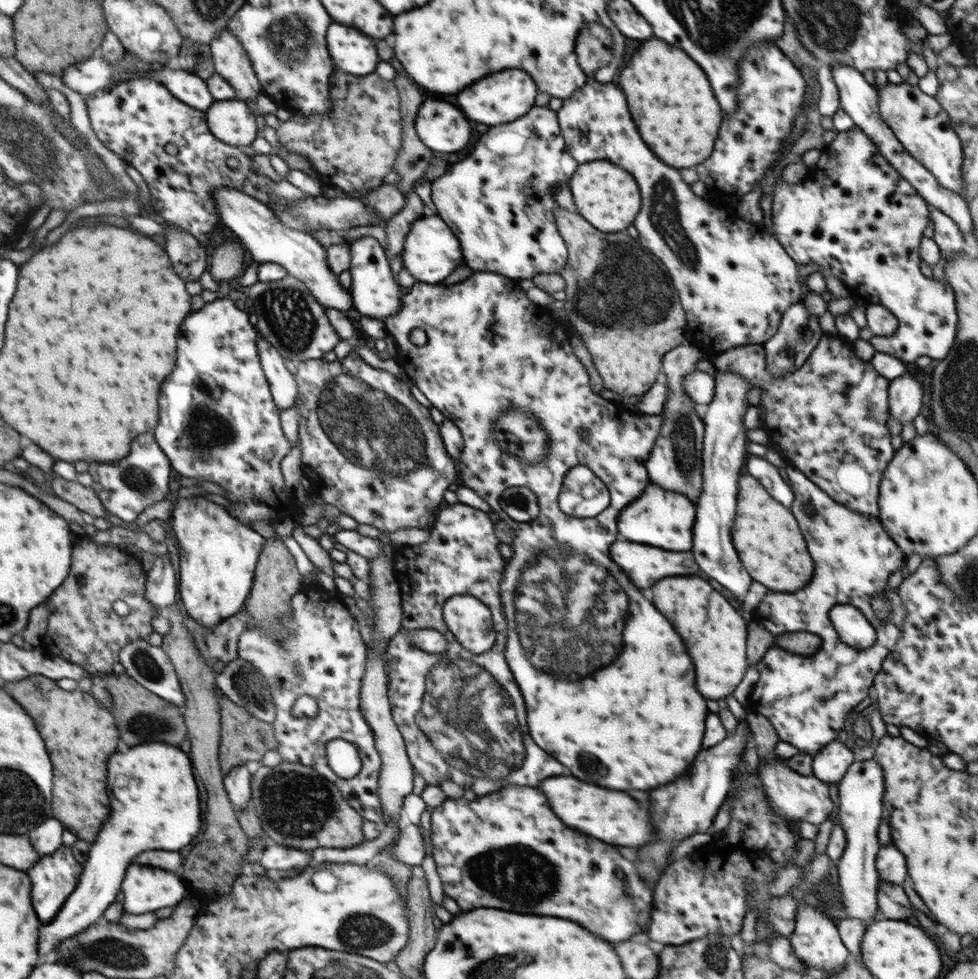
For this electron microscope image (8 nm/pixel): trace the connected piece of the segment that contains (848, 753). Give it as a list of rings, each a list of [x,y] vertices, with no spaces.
[[[836,739],[813,754],[813,776],[823,784],[837,785],[856,760],[851,743],[844,744]]]

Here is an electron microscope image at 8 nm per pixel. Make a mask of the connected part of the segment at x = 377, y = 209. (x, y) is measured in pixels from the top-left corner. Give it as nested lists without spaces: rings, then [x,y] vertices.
[[[382,183],[362,198],[364,203],[368,203],[378,217],[384,221],[398,214],[405,206],[407,197],[396,187],[396,185]]]

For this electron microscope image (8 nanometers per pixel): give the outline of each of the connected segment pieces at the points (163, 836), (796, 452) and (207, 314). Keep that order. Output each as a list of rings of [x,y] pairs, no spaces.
[[[142,744],[130,748],[128,752],[118,752],[114,760],[110,760],[110,788],[114,788],[114,820],[106,824],[106,832],[102,832],[102,840],[94,840],[90,844],[88,858],[85,861],[85,872],[82,872],[76,891],[66,899],[65,906],[50,923],[42,925],[41,954],[46,956],[56,950],[68,938],[81,934],[92,924],[103,919],[104,910],[116,900],[129,867],[134,858],[146,850],[184,850],[184,846],[196,842],[194,838],[202,830],[202,808],[200,808],[200,792],[194,780],[194,770],[188,754],[168,744]]]
[[[824,334],[806,362],[784,376],[772,376],[766,370],[766,350],[760,344],[714,353],[712,364],[740,373],[750,388],[761,388],[760,405],[766,412],[763,429],[788,464],[848,509],[880,518],[880,483],[895,453],[886,428],[889,380],[856,354],[853,342]]]
[[[228,297],[208,302],[201,310],[190,314],[190,320],[186,320],[186,328],[182,328],[182,340],[178,340],[178,368],[174,368],[174,376],[170,376],[170,380],[166,380],[166,388],[162,388],[162,424],[158,424],[158,432],[154,432],[154,436],[157,437],[158,444],[165,449],[166,456],[170,458],[170,464],[173,464],[174,470],[177,470],[182,476],[198,478],[222,486],[226,490],[223,496],[232,502],[232,505],[228,505],[230,516],[236,516],[238,520],[242,520],[242,524],[266,520],[276,526],[286,518],[296,520],[298,516],[307,520],[309,516],[304,506],[289,494],[286,483],[284,483],[281,460],[290,452],[290,441],[281,427],[281,411],[274,403],[268,379],[264,368],[262,368],[257,344],[260,334],[250,324],[248,317],[247,309]]]

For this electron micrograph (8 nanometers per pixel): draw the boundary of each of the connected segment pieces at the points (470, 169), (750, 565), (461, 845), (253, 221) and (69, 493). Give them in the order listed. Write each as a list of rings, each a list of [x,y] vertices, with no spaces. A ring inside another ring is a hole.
[[[534,105],[524,116],[509,123],[500,123],[490,127],[488,132],[480,136],[480,139],[474,144],[474,148],[470,150],[468,156],[459,162],[452,163],[444,174],[432,181],[430,196],[436,206],[439,217],[446,222],[450,230],[458,237],[465,259],[464,264],[468,265],[473,272],[494,272],[514,280],[531,280],[538,274],[560,273],[568,263],[568,249],[562,235],[558,232],[556,221],[554,221],[554,210],[559,207],[554,198],[556,198],[556,188],[570,180],[570,176],[574,174],[574,170],[578,168],[578,165],[578,162],[576,162],[576,159],[572,157],[572,153],[568,150],[568,145],[566,145],[564,137],[560,132],[556,111],[550,109],[548,105],[542,107]]]
[[[748,473],[741,475],[738,486],[738,514],[732,540],[744,568],[756,582],[770,590],[794,592],[804,588],[808,584],[808,576],[812,578],[814,562],[806,550],[806,542],[792,512],[778,504],[762,484]]]
[[[511,784],[511,786],[492,791],[488,795],[477,796],[472,802],[465,800],[464,797],[460,797],[460,799],[447,798],[442,805],[434,807],[431,823],[431,839],[434,847],[433,859],[445,894],[453,898],[462,910],[474,910],[472,906],[478,906],[478,908],[486,906],[486,908],[500,908],[500,910],[506,910],[506,912],[540,914],[540,916],[544,914],[544,916],[574,920],[574,922],[582,924],[584,928],[590,928],[590,932],[594,932],[594,934],[598,934],[598,936],[602,936],[610,942],[622,942],[622,940],[628,940],[630,936],[639,936],[645,933],[651,920],[653,888],[647,886],[645,877],[638,871],[638,867],[624,858],[622,853],[618,852],[616,846],[610,846],[602,840],[594,840],[594,838],[566,826],[562,820],[558,820],[558,816],[552,812],[552,808],[548,804],[548,798],[538,788]]]
[[[218,188],[212,192],[212,196],[222,221],[236,234],[243,246],[250,250],[255,262],[259,265],[265,263],[280,265],[286,270],[287,275],[304,283],[310,294],[321,305],[334,307],[346,314],[352,309],[351,294],[341,288],[338,278],[330,271],[326,249],[318,240],[313,240],[307,232],[284,225],[274,215],[272,209],[240,190]]]
[[[58,476],[52,480],[52,486],[54,486],[56,496],[74,504],[81,512],[88,512],[90,516],[104,518],[108,521],[107,510],[103,508],[102,501],[92,487],[82,486],[78,482],[68,482],[68,480],[62,480]]]

